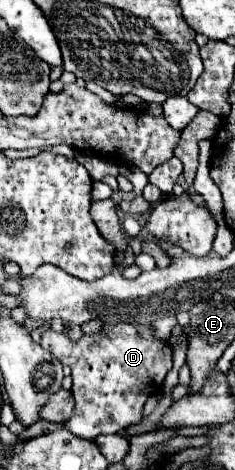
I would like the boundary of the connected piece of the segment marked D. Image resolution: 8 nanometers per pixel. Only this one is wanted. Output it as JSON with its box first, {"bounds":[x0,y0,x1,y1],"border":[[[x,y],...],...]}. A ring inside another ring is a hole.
{"bounds":[41,323,173,439],"border":[[[105,323],[99,333],[83,335],[77,343],[73,343],[67,333],[45,329],[41,345],[73,371],[71,393],[75,397],[75,411],[65,427],[83,439],[95,439],[103,433],[121,433],[129,425],[139,423],[145,401],[161,391],[165,375],[173,367],[171,347],[155,339],[149,325]]]}

